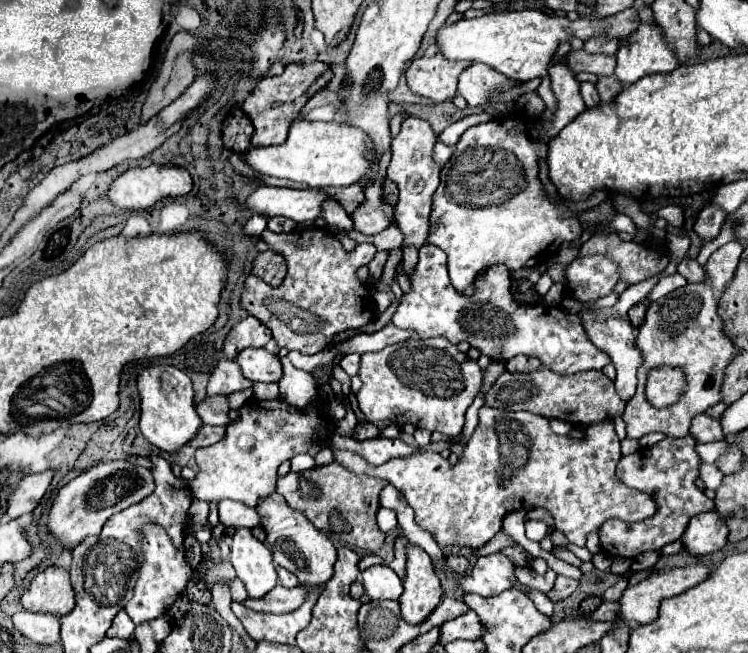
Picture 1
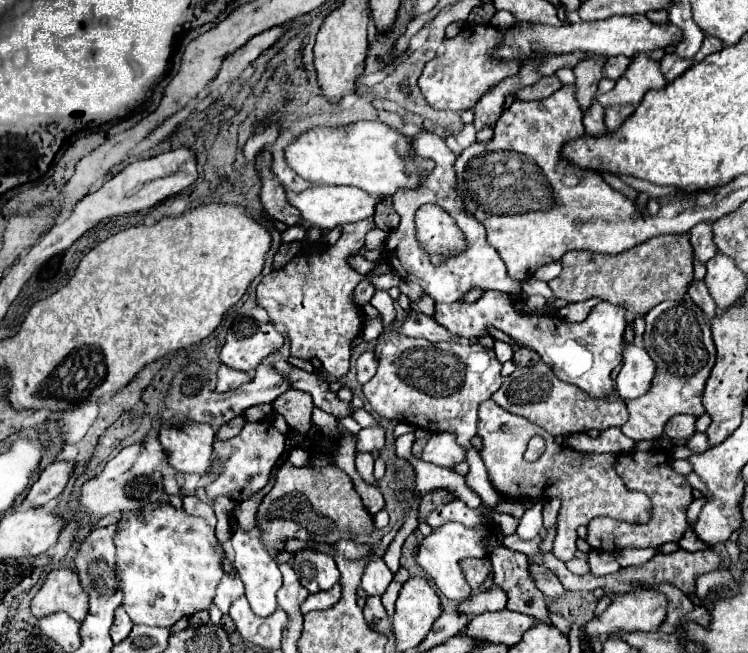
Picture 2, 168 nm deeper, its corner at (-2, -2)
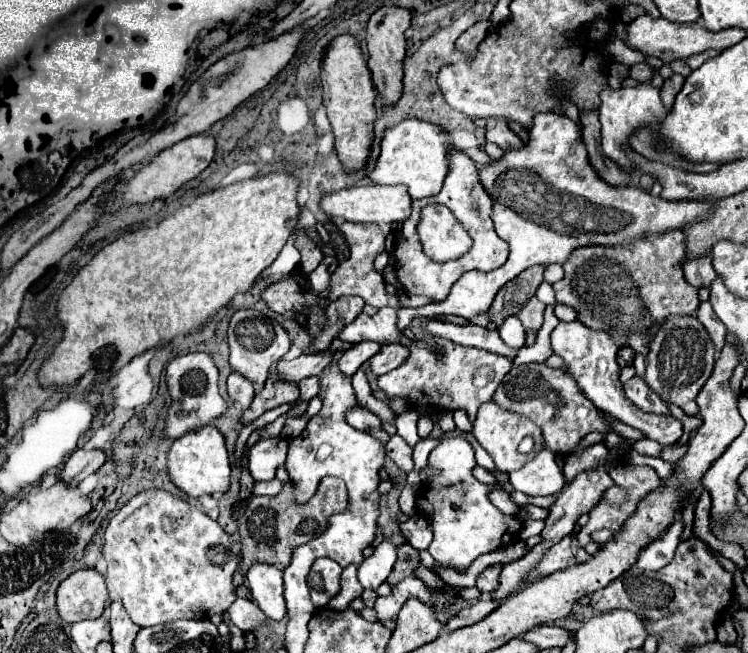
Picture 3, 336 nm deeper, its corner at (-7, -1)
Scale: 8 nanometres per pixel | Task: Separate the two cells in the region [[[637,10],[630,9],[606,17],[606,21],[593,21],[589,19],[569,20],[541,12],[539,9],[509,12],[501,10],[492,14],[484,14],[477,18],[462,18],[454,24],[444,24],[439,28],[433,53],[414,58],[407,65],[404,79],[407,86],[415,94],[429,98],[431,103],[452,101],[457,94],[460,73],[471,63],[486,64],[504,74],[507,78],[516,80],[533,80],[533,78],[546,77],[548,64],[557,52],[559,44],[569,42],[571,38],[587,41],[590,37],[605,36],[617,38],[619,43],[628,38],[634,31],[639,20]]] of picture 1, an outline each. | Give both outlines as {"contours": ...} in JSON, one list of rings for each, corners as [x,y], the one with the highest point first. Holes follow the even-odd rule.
{"contours":[[[[632,7],[606,17],[606,21],[576,19],[572,22],[565,17],[545,14],[539,9],[494,11],[471,20],[462,18],[454,24],[445,23],[437,32],[434,50],[450,61],[486,64],[513,81],[528,81],[548,75],[548,64],[561,42],[568,43],[571,38],[587,41],[590,37],[605,36],[617,38],[621,43],[637,27],[638,17],[637,10]]],[[[437,52],[433,55],[429,58],[430,55],[425,54],[411,60],[404,79],[412,92],[429,98],[431,103],[452,101],[457,94],[460,73],[471,62],[450,61]]]]}

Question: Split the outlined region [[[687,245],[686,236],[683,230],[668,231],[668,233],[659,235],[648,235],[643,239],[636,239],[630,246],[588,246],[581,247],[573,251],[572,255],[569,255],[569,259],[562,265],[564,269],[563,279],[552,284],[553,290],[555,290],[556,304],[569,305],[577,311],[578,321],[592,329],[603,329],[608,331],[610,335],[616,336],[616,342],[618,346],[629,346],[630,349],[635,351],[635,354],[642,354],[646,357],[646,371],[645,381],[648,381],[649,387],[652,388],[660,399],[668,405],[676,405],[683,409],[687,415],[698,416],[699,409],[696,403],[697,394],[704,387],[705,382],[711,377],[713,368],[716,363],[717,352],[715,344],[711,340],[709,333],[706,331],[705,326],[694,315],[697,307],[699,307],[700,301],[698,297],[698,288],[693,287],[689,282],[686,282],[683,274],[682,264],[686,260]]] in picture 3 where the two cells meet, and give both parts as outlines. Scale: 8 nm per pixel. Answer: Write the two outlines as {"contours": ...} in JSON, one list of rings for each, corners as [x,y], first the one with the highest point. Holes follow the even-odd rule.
{"contours":[[[[683,230],[668,231],[636,239],[630,246],[581,247],[569,255],[562,265],[563,279],[552,284],[556,304],[569,305],[577,311],[578,321],[592,329],[603,329],[616,336],[618,346],[629,346],[635,354],[647,355],[650,339],[658,331],[660,323],[673,314],[694,314],[700,301],[698,288],[686,282],[682,264],[686,260],[687,245]]],[[[673,314],[659,324],[658,331],[648,345],[645,381],[648,381],[660,399],[668,405],[676,405],[687,415],[698,416],[697,394],[711,377],[717,352],[705,326],[694,314]]]]}

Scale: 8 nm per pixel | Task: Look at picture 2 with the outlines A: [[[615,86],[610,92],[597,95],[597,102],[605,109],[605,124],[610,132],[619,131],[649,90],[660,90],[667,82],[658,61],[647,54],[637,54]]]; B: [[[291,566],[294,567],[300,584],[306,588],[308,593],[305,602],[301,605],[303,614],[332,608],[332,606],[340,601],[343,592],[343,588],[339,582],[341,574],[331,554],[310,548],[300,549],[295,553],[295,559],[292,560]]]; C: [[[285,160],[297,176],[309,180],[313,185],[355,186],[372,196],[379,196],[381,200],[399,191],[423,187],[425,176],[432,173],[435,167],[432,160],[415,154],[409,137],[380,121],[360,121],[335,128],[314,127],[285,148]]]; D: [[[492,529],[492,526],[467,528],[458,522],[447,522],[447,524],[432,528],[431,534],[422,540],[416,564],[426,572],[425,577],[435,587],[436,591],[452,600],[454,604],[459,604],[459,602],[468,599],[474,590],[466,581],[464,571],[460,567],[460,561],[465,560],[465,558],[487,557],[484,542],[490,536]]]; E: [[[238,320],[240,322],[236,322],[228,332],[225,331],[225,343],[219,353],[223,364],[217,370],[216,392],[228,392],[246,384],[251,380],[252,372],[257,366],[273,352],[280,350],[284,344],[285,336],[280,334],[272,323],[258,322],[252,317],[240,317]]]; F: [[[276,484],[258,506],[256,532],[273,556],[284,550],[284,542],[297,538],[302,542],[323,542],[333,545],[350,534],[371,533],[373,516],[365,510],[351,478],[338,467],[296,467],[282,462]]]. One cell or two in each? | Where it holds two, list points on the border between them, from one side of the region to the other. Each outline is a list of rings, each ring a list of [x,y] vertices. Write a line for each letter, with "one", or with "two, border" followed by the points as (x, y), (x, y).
A: two, border (635, 107), (625, 104), (609, 106), (605, 109)
B: two, border (338, 581), (327, 590), (308, 594)
C: one
D: one
E: two, border (223, 364), (237, 369), (251, 374)
F: one

